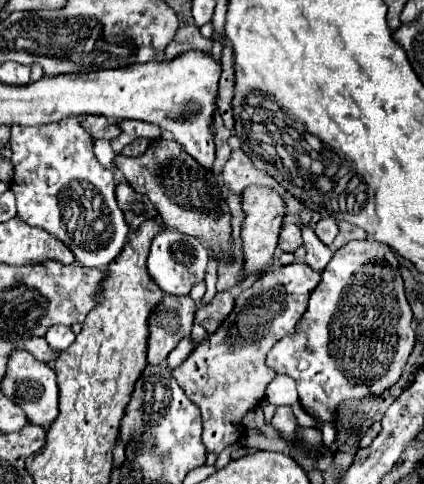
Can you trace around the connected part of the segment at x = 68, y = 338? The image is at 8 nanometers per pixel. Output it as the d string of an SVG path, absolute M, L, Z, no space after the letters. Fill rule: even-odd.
M52 326L46 334L46 340L54 350L62 352L74 342L74 332L70 326Z

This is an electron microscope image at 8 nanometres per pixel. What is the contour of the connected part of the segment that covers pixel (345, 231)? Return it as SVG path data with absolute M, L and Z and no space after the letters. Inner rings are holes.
M338 222L338 228L340 228L340 232L338 232L338 236L334 238L332 250L348 244L350 240L364 240L364 238L368 238L368 234L366 234L362 228L358 228L358 226L350 224L350 222Z

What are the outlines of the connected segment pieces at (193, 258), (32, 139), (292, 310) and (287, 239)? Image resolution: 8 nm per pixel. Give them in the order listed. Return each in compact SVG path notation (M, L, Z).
M166 228L152 240L150 256L148 256L148 264L146 264L150 278L158 284L158 288L166 294L178 294L178 296L188 294L194 284L204 280L206 266L208 266L208 252L204 248L204 244L198 238L184 236L172 228Z
M64 118L48 126L12 126L10 150L14 164L14 178L10 190L16 196L18 216L30 226L38 226L60 242L64 242L82 266L106 268L128 242L128 224L116 202L116 182L112 170L106 170L94 156L94 140L82 128L82 118Z
M302 262L260 276L236 298L236 308L224 320L220 330L202 340L200 346L196 346L196 350L172 372L178 386L202 412L202 442L208 452L220 454L226 446L240 440L244 432L240 424L242 416L264 400L266 386L276 378L276 372L266 366L266 354L280 338L296 330L318 282L320 274Z
M284 222L282 226L282 232L280 232L280 242L278 242L278 248L282 252L294 252L296 248L302 246L302 232L300 232L300 226L292 224L292 222Z

